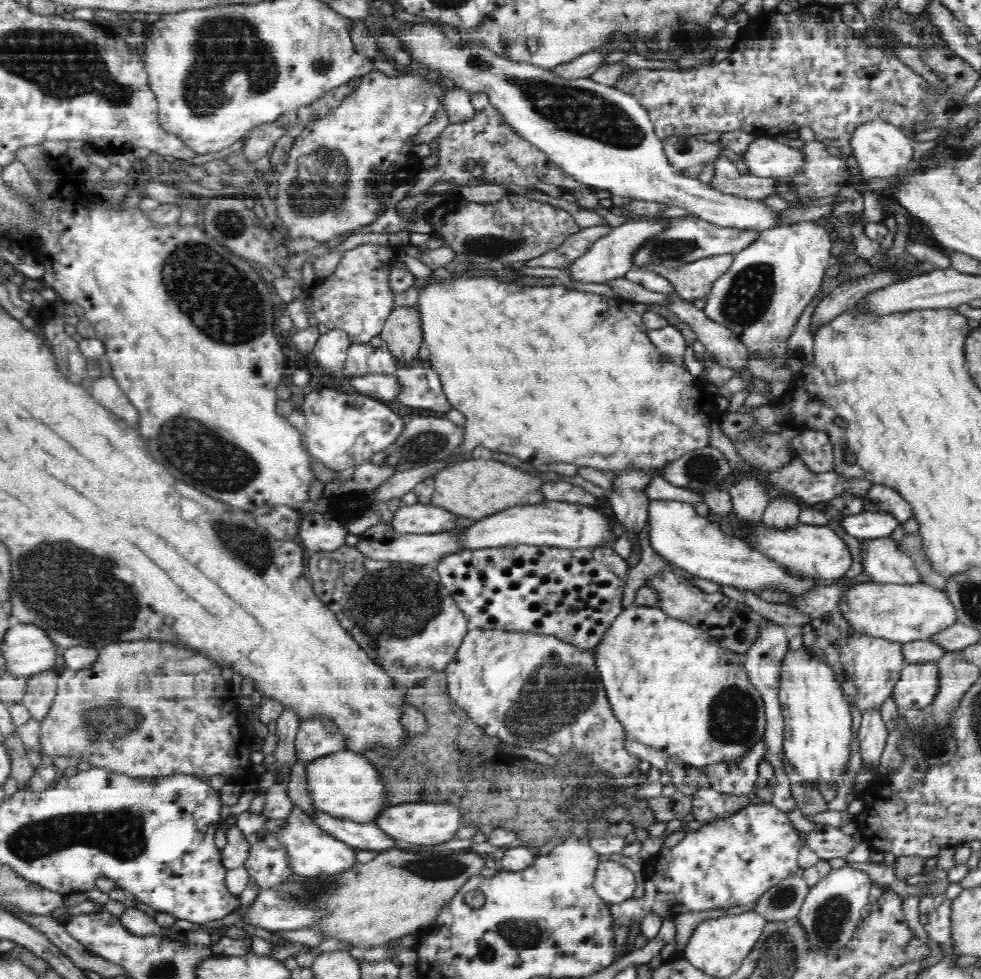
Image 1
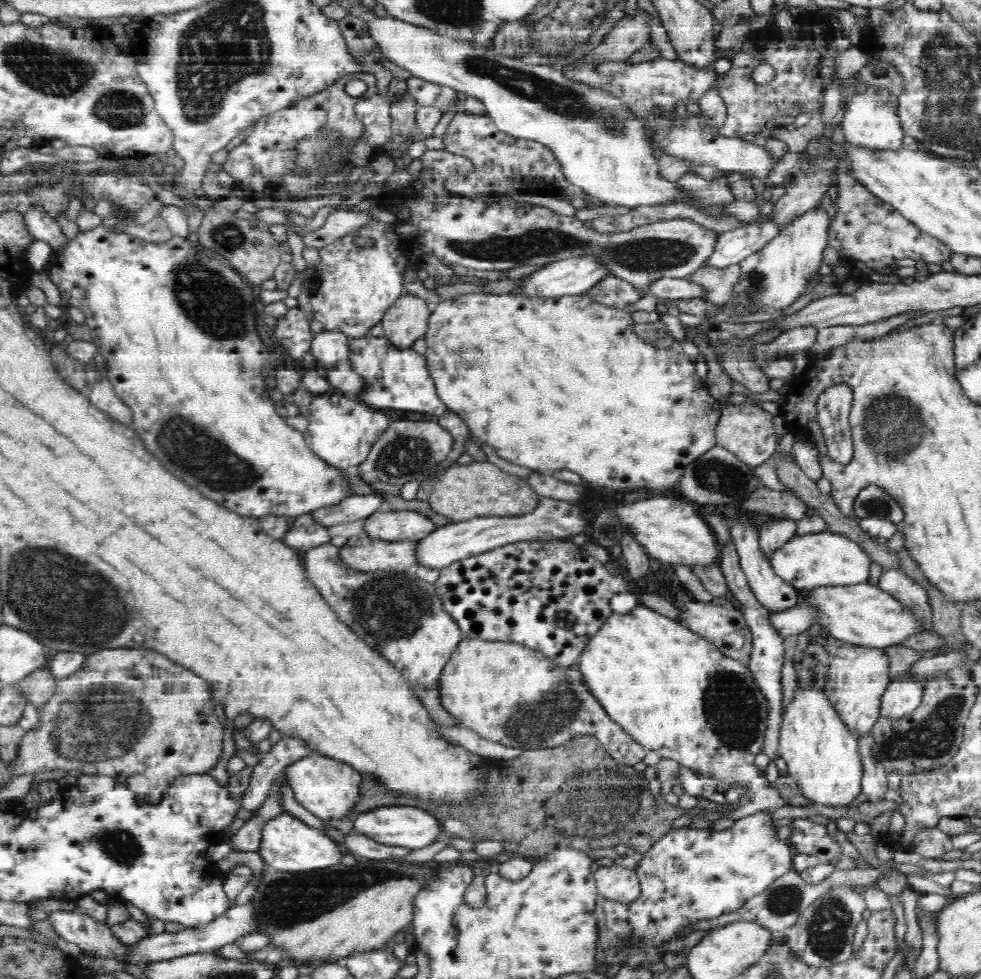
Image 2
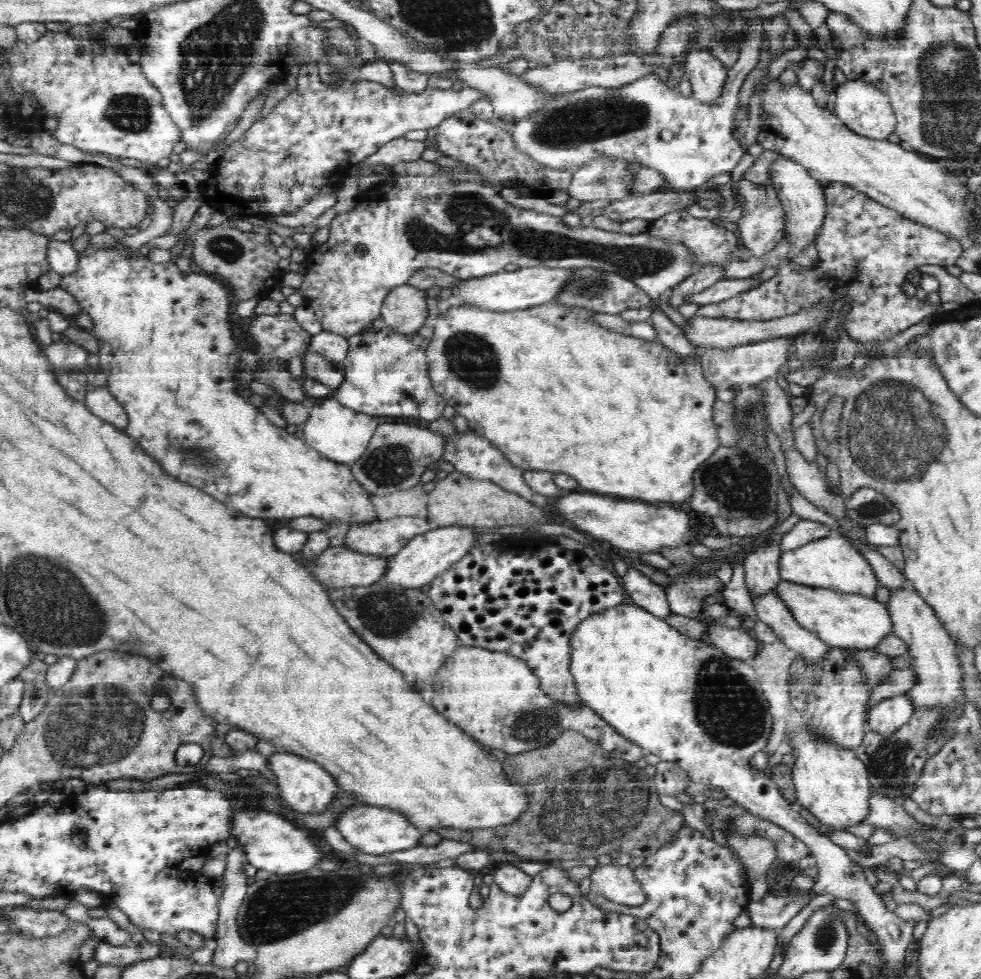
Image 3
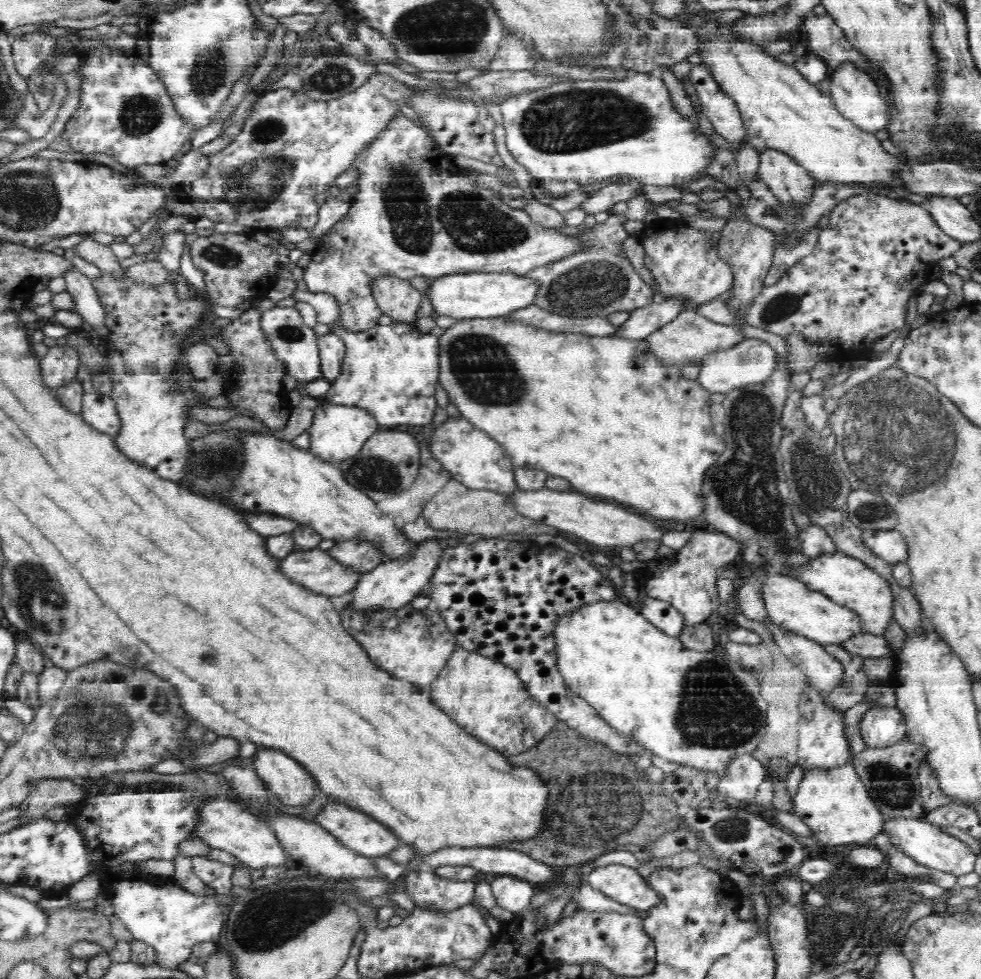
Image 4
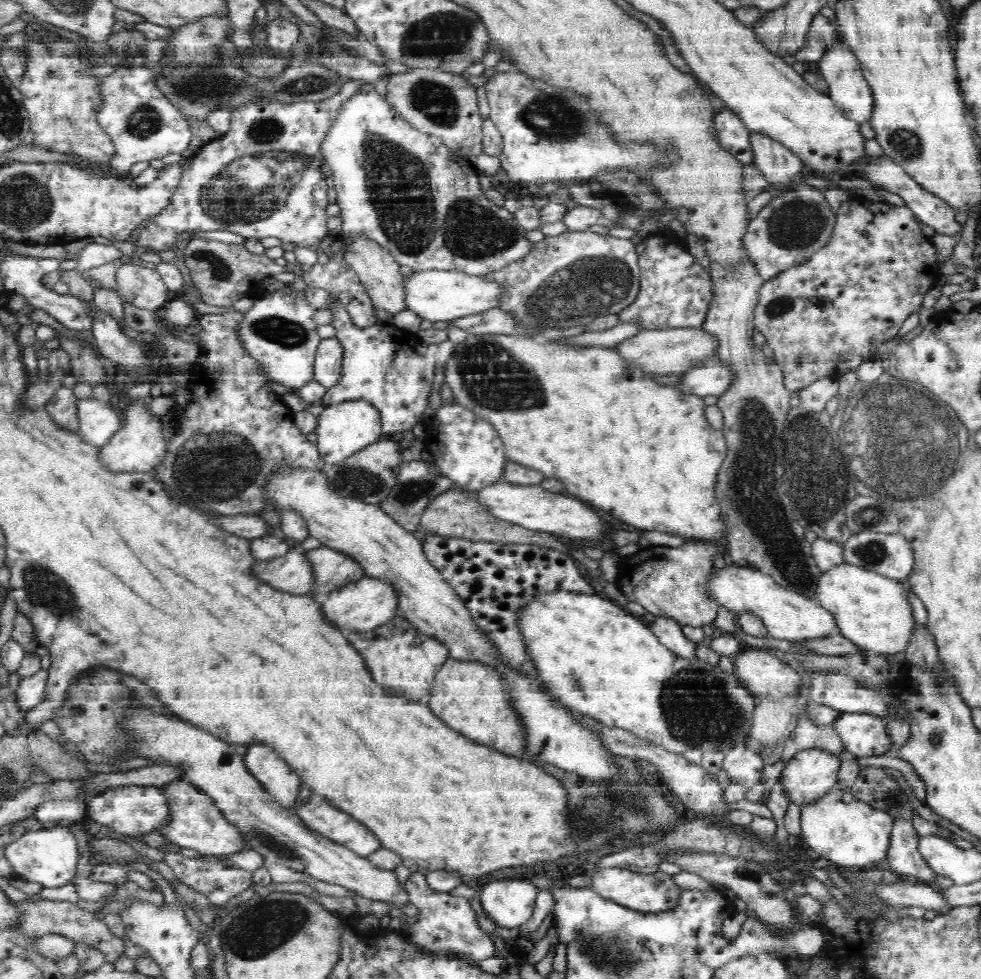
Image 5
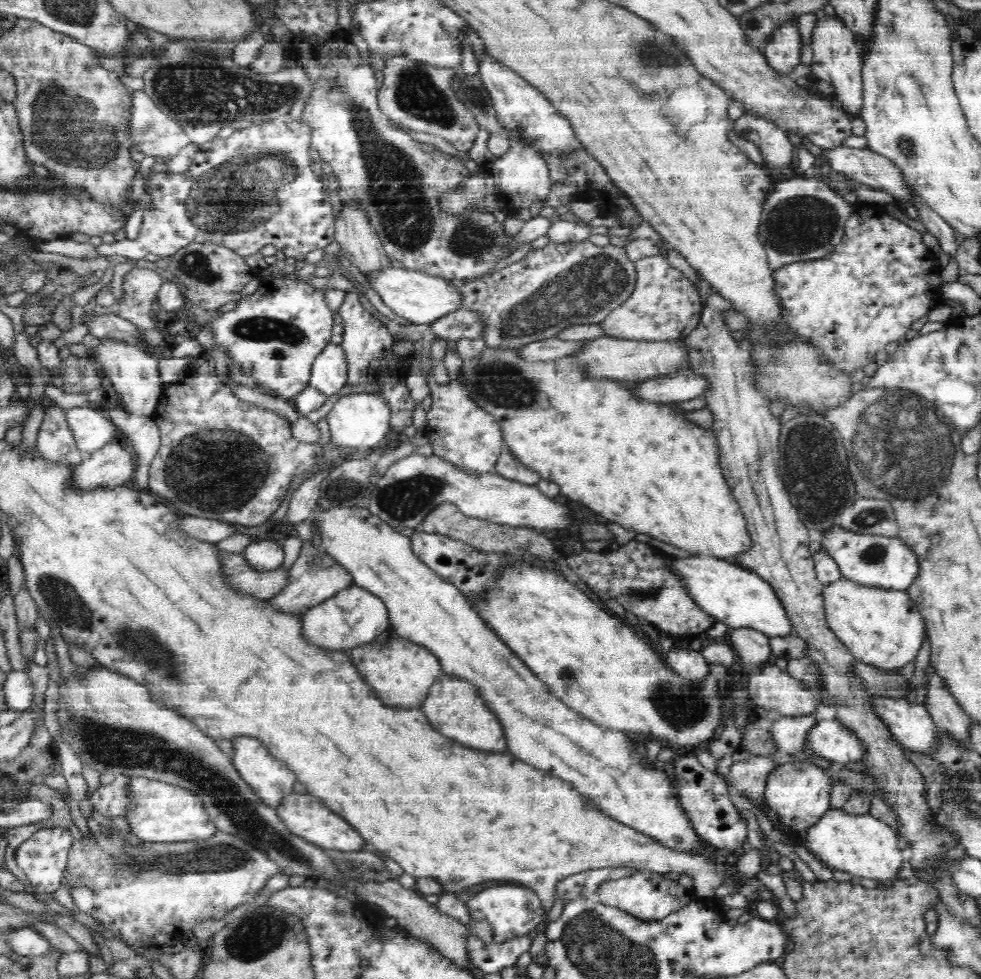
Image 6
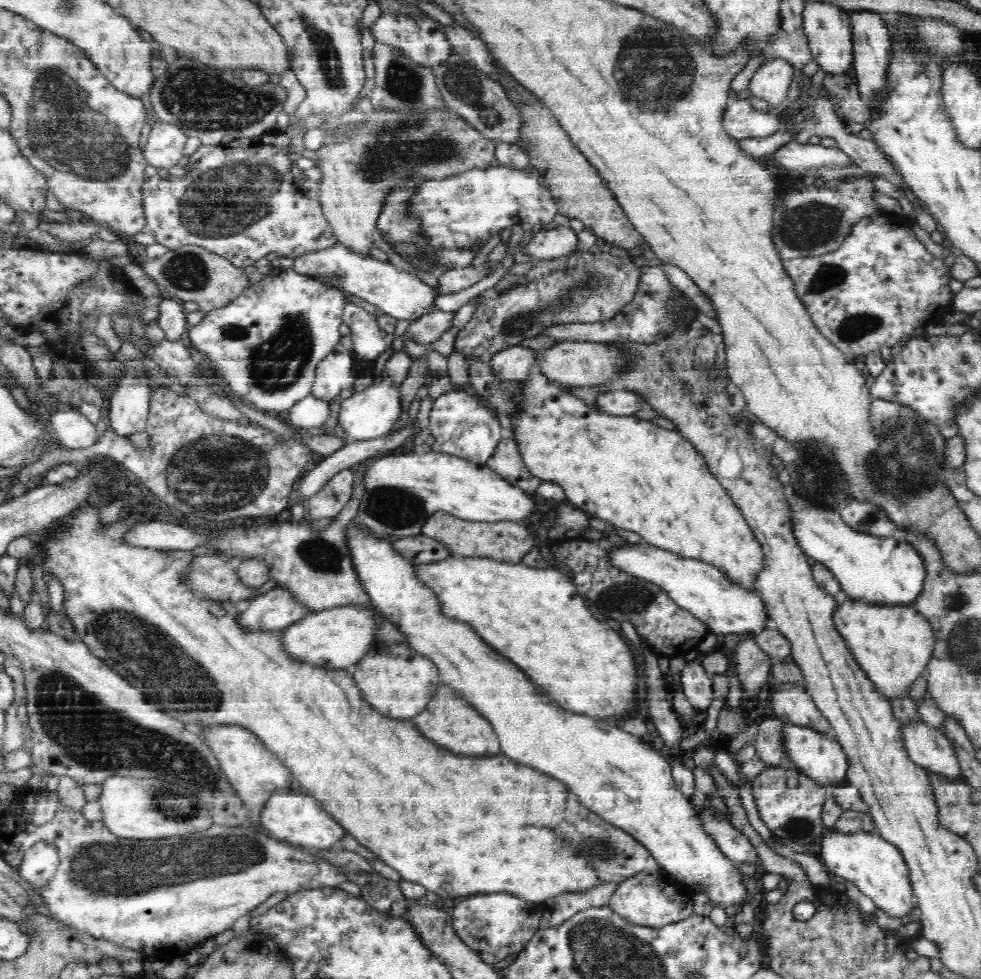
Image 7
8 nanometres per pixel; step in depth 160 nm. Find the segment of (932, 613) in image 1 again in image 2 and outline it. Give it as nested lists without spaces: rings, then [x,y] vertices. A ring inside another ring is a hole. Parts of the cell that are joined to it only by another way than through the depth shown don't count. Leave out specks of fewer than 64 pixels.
[[[867,581],[807,590],[801,592],[801,596],[816,599],[817,622],[823,623],[830,630],[831,636],[864,646],[885,648],[903,644],[910,637],[924,632],[931,622],[931,615],[926,615],[916,607],[908,607],[908,604],[904,604],[903,600],[896,598],[891,592]]]

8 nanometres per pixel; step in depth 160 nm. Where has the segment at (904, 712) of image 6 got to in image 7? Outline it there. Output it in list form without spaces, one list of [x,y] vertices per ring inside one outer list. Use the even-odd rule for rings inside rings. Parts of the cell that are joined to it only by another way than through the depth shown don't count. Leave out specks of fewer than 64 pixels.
[[[910,722],[902,728],[908,756],[923,769],[962,781],[961,768],[952,743],[942,731],[920,722]]]

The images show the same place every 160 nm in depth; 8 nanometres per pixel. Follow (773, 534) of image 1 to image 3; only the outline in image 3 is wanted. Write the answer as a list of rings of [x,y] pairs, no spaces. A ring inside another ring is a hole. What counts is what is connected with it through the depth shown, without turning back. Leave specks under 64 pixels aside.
[[[840,534],[814,539],[793,550],[784,551],[779,562],[782,582],[875,596],[877,578],[872,564],[860,548]]]

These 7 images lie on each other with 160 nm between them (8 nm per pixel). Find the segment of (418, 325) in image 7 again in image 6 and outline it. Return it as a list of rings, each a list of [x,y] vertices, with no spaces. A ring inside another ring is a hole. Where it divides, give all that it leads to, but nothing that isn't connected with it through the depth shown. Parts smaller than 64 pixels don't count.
[[[460,308],[430,323],[430,329],[440,339],[458,341],[460,338],[482,337],[486,327],[475,312]]]

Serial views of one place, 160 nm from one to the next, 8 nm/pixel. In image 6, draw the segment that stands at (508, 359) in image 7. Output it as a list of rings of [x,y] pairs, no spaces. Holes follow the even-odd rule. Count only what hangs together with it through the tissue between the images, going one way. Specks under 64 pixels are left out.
[[[552,337],[541,341],[532,342],[519,349],[520,358],[528,362],[546,362],[569,356],[576,352],[586,341],[564,341]]]

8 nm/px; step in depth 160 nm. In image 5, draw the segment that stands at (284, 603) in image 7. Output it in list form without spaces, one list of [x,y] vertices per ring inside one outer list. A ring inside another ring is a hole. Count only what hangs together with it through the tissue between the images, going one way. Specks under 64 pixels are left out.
[[[321,546],[316,550],[308,550],[305,554],[312,565],[311,573],[316,578],[314,592],[309,594],[312,598],[317,594],[328,595],[338,587],[347,586],[364,576],[363,567],[355,558],[334,551],[331,547]]]

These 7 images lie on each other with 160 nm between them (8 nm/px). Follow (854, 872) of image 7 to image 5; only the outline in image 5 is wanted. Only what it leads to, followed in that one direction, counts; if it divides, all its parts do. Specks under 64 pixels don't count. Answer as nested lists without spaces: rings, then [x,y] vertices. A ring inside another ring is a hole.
[[[834,783],[822,798],[806,803],[801,810],[801,835],[811,857],[832,860],[838,868],[864,869],[886,861],[893,818],[854,799],[850,787]]]

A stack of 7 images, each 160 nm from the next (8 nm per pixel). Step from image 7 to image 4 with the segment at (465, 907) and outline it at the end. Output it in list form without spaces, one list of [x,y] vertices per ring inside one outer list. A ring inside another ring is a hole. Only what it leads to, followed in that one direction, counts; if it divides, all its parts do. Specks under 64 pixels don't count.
[[[500,874],[491,882],[493,895],[499,905],[510,912],[524,910],[535,895],[534,883],[513,874]]]

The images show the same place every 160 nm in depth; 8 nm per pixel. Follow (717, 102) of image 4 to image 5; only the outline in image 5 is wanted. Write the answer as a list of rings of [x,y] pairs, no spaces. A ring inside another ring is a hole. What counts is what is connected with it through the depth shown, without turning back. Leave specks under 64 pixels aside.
[[[730,110],[716,113],[714,130],[720,148],[726,149],[744,165],[753,162],[749,129],[735,113]]]

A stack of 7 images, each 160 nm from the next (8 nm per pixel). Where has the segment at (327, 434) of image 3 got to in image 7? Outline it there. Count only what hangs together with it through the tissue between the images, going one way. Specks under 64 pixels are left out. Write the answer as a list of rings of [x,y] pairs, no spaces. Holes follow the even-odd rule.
[[[384,379],[365,389],[355,390],[349,398],[342,400],[337,422],[347,433],[346,439],[354,441],[372,441],[383,437],[396,426],[398,418],[402,416],[402,395],[400,385],[390,379]]]

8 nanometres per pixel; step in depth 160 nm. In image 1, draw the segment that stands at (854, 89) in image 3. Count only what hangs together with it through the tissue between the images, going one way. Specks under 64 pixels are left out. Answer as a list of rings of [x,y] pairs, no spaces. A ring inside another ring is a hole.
[[[871,122],[860,126],[851,140],[855,158],[860,166],[860,178],[892,178],[903,172],[904,166],[914,158],[913,141],[886,122]]]

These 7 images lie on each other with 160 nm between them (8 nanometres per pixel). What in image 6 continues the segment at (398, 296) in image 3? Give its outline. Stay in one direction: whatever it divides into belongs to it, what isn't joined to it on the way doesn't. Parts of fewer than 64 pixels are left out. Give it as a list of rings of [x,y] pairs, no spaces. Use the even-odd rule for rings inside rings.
[[[342,204],[340,213],[335,216],[334,228],[341,254],[366,278],[376,278],[380,272],[392,268],[380,237],[361,208],[344,208]]]

